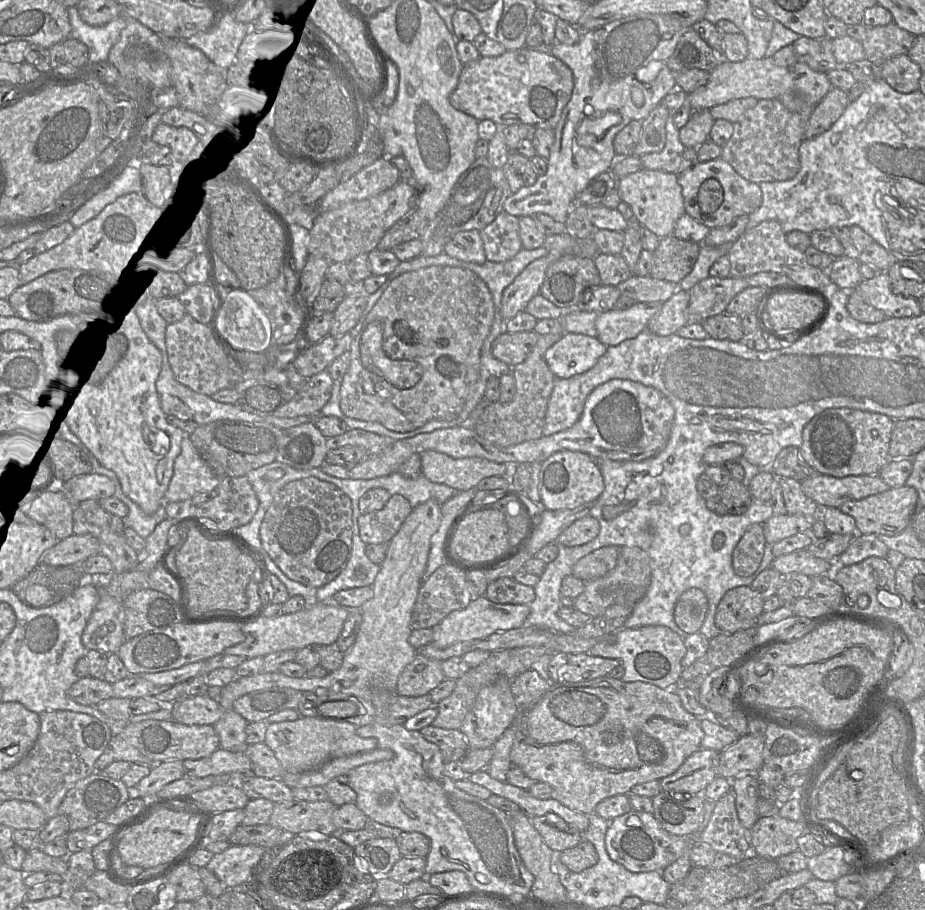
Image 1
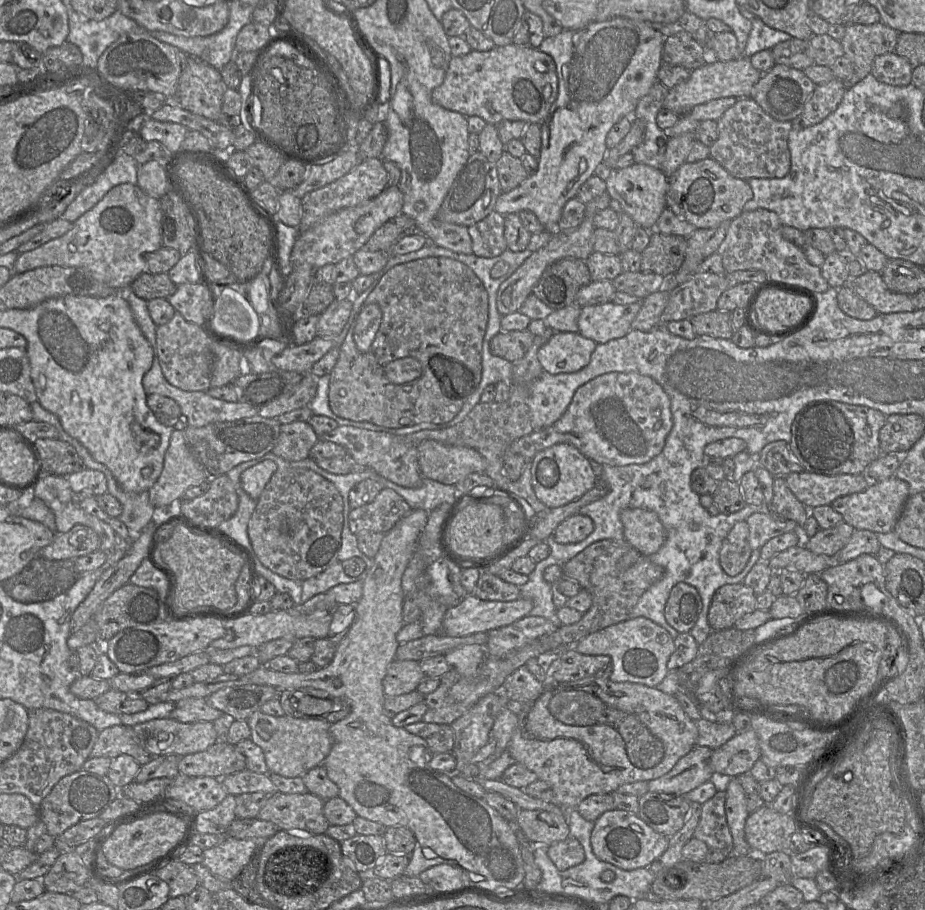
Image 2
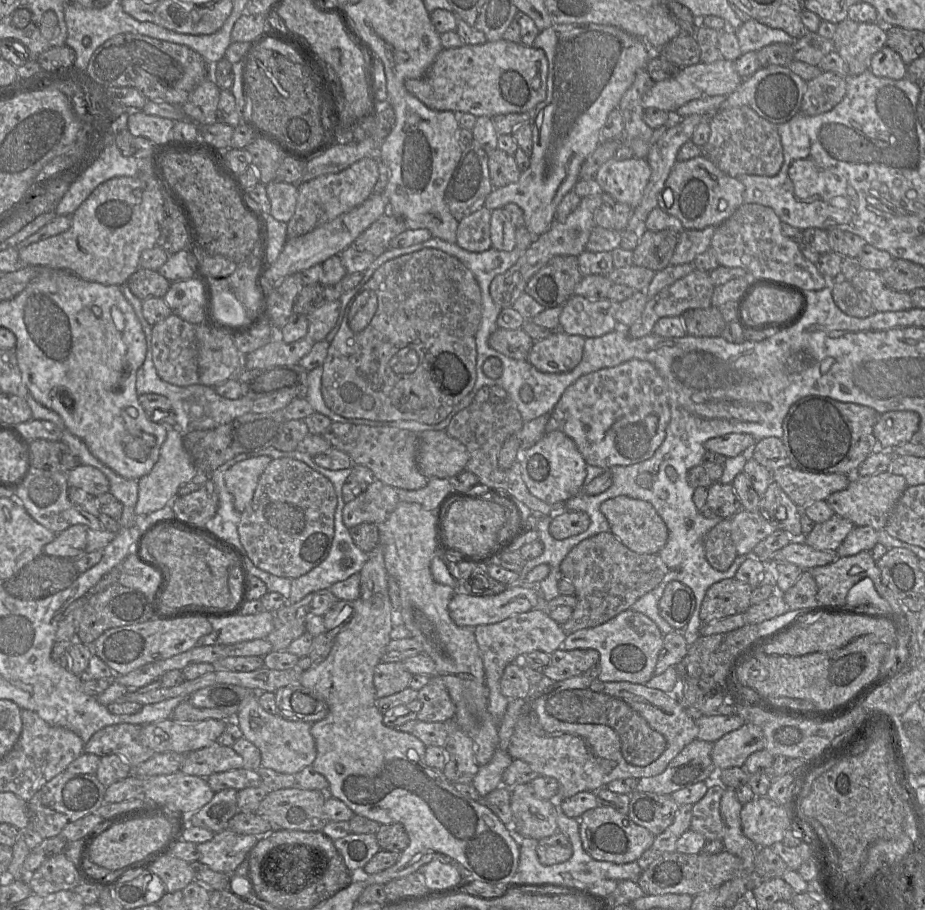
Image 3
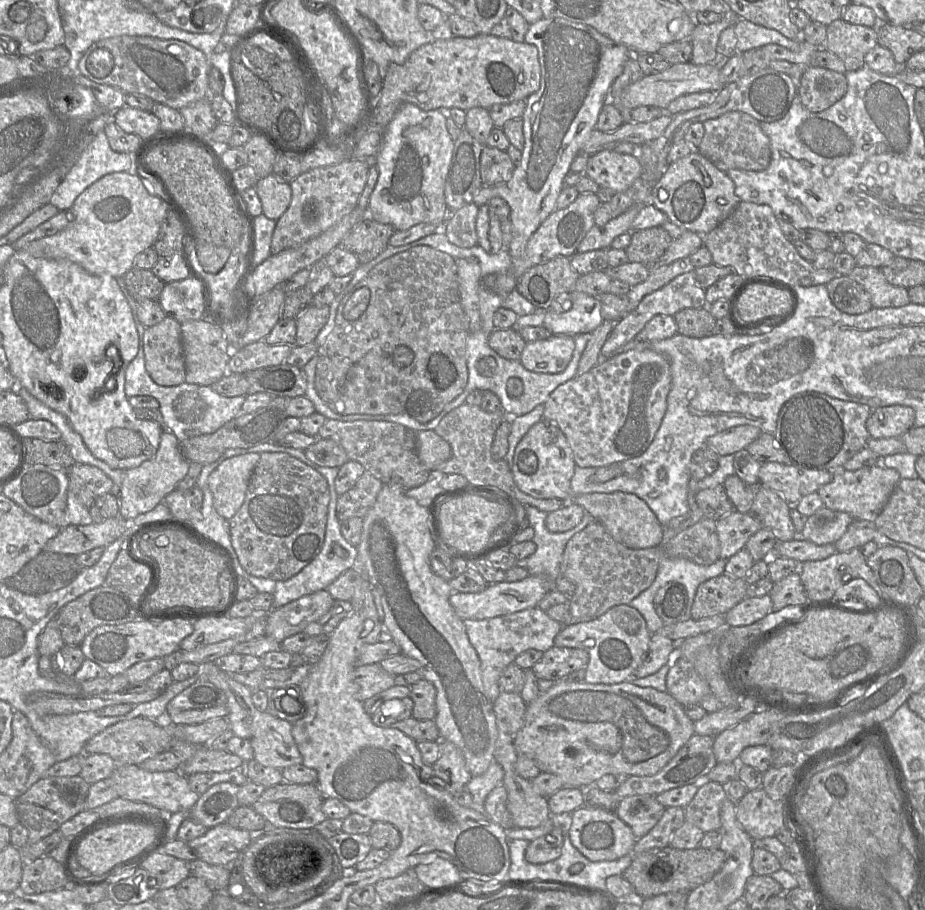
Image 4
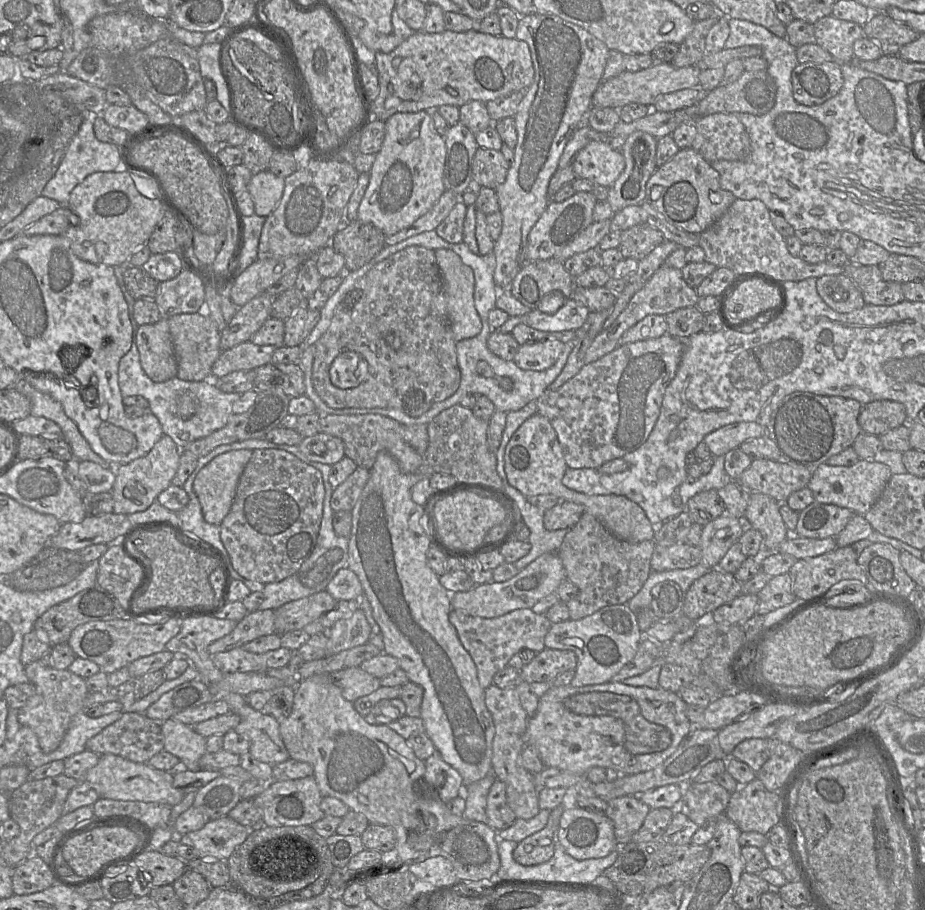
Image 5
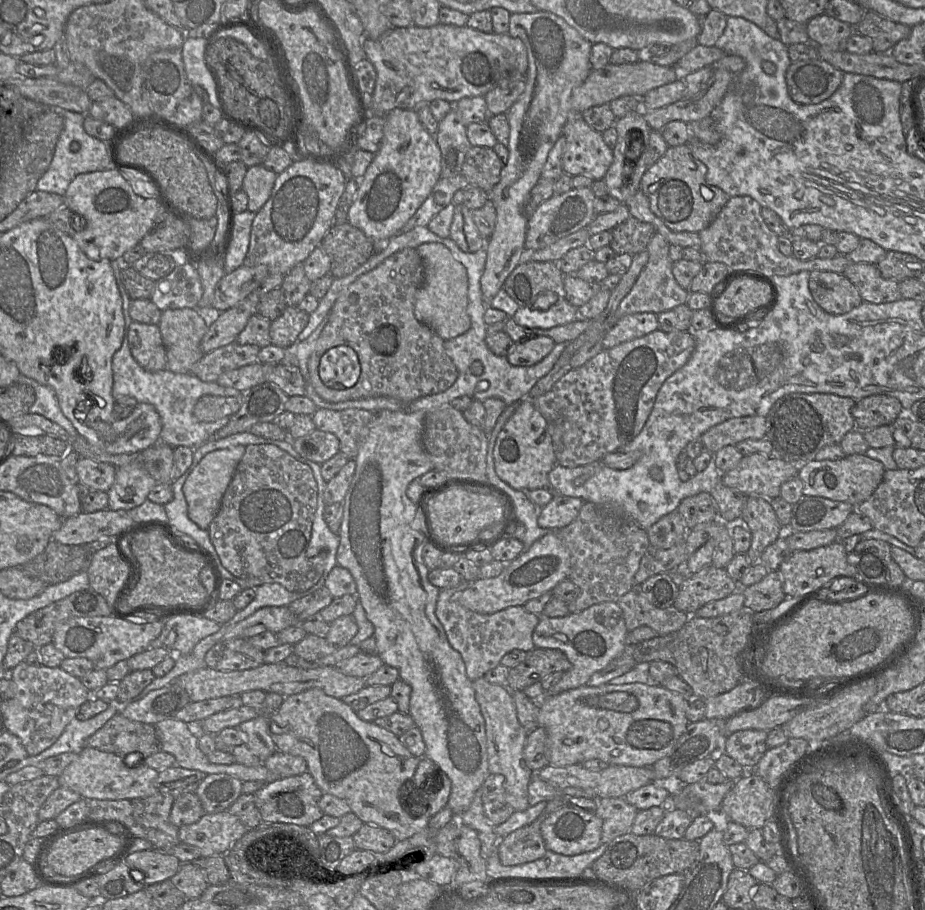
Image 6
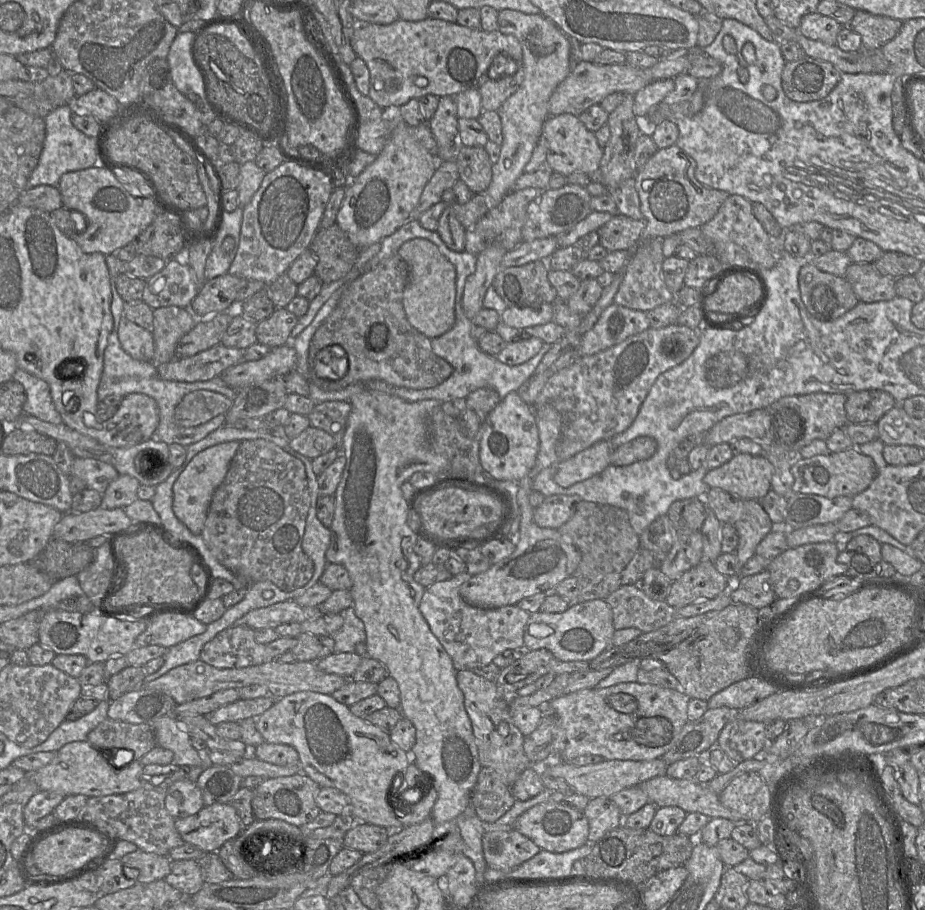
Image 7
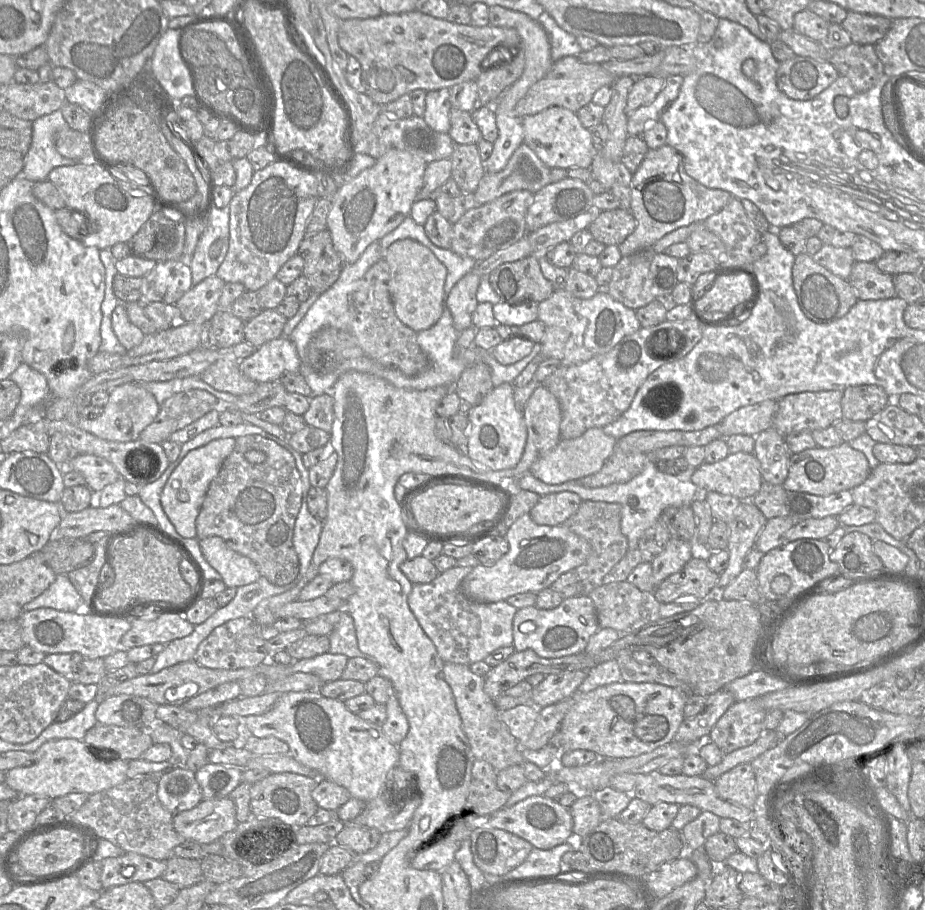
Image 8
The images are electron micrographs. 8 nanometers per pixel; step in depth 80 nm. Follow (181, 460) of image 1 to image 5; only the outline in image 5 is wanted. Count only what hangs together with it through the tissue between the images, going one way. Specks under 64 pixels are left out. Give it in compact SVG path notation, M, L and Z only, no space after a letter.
M163 434L145 456L127 464L116 465L116 479L111 490L114 499L113 512L129 515L148 509L158 495L172 484L179 467L180 455L181 449L173 439Z

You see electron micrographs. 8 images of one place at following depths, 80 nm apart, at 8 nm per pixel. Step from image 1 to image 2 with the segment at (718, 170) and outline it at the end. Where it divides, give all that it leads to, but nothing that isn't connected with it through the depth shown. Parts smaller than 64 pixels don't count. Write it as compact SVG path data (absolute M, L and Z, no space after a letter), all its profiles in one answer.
M706 158L697 162L686 162L671 175L666 208L697 229L707 229L739 216L752 197L753 191L746 180L733 177L717 161Z

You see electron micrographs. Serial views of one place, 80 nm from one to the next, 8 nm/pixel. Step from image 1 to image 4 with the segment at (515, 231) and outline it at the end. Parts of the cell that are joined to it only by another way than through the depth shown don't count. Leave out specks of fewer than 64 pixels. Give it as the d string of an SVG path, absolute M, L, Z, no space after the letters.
M473 203L450 211L450 215L444 223L444 232L452 244L463 248L471 248L477 245L477 213L478 206Z

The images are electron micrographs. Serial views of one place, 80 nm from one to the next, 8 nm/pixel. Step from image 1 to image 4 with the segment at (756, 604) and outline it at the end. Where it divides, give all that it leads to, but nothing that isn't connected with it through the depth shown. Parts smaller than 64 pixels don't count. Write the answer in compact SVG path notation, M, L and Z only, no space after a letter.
M721 574L702 582L691 606L691 618L700 620L725 614L746 596L748 583L744 578Z

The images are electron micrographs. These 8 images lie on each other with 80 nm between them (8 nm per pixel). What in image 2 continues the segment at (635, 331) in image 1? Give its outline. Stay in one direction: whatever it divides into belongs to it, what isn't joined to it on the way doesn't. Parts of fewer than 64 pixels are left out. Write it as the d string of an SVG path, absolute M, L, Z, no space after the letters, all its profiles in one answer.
M641 301L629 305L613 302L581 307L578 333L597 344L626 336L639 313Z

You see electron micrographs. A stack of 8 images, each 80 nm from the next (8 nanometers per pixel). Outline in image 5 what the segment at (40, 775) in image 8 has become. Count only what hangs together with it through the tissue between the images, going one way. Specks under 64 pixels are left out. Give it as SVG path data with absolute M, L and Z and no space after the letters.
M100 754L98 763L88 772L85 781L97 791L100 798L123 801L143 801L175 806L179 804L184 793L173 784L173 774L159 770L147 763L136 763L114 754Z

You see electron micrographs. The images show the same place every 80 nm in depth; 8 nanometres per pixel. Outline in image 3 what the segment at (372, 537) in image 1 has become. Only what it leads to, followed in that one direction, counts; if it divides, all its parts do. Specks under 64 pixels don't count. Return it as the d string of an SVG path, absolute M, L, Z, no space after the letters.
M375 479L368 488L343 507L343 522L350 529L362 523L384 522L400 502L396 489Z

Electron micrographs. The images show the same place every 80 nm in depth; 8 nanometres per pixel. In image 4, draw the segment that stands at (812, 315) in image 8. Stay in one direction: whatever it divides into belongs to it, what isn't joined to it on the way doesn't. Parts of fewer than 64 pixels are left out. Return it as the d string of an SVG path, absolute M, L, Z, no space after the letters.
M837 275L826 284L826 288L831 302L841 312L857 315L873 307L868 293L848 275Z

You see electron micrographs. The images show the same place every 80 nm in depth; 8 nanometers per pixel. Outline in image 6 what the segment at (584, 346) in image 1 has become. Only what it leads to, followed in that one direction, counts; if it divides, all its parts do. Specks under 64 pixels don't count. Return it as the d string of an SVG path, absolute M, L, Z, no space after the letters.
M549 337L530 338L515 343L506 356L513 366L532 366L544 359L554 348L555 342Z

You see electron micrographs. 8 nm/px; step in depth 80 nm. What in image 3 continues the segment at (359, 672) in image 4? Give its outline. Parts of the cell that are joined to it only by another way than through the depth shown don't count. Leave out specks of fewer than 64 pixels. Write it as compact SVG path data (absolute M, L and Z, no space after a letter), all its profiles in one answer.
M380 662L374 671L377 698L390 696L408 688L412 676L403 662Z

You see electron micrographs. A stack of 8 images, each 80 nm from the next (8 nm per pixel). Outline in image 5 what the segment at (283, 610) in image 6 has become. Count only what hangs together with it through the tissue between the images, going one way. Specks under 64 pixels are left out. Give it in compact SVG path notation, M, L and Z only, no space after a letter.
M274 610L251 611L237 623L230 634L208 645L207 651L212 656L236 647L242 647L256 638L274 633Z

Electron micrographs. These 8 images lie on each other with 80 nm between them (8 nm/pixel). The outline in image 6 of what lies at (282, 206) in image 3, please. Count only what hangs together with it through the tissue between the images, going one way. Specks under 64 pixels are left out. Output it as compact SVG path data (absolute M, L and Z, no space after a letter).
M262 164L249 167L243 179L242 189L248 196L248 210L257 213L267 202L277 174Z

